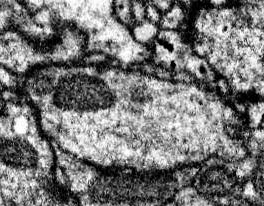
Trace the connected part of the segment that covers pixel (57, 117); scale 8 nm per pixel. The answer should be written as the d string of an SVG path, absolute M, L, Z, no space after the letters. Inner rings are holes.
M71 64L37 68L33 74L29 74L23 92L29 98L29 102L37 108L41 116L41 130L49 140L59 142L59 146L65 152L103 170L131 168L137 174L163 174L183 166L203 164L211 156L219 156L231 162L243 160L247 156L243 140L247 120L241 114L237 114L237 110L231 108L231 104L221 100L219 94L195 82L161 80L141 70ZM229 126L235 128L233 136L231 132L227 132Z

